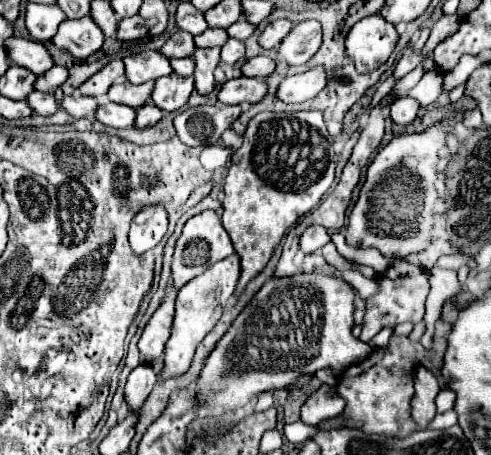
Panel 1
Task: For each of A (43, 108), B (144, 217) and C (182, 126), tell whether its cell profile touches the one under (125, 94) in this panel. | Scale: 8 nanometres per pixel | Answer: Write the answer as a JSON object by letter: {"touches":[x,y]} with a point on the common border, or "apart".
{"A":"apart","B":"apart","C":"apart"}

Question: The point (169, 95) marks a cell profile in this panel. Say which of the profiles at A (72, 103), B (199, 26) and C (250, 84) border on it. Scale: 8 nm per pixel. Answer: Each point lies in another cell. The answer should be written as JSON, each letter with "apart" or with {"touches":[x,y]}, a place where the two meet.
{"A":"apart","B":"apart","C":"apart"}

